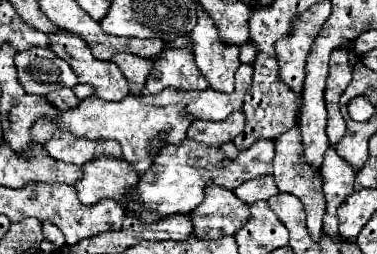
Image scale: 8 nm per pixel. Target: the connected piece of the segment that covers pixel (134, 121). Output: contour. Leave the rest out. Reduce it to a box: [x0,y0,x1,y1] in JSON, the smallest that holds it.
[30,65,252,175]

